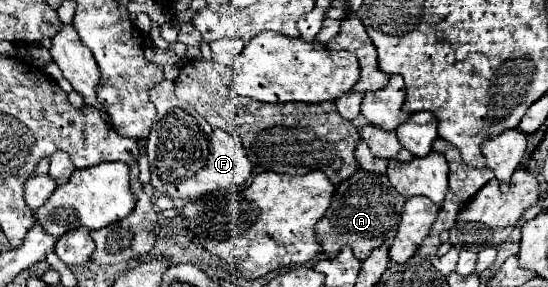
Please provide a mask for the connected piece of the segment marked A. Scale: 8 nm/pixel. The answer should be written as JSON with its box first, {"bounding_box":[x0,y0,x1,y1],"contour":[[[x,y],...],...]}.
{"bounding_box":[315,169,405,261],"contour":[[[363,169],[355,171],[355,175],[335,185],[331,205],[321,217],[321,221],[317,223],[315,235],[317,235],[319,247],[323,249],[321,257],[325,257],[327,253],[337,253],[341,247],[349,245],[353,249],[353,255],[359,261],[367,259],[367,255],[375,247],[395,237],[403,203],[405,203],[403,195],[397,189],[393,189],[387,175],[371,173]]]}

